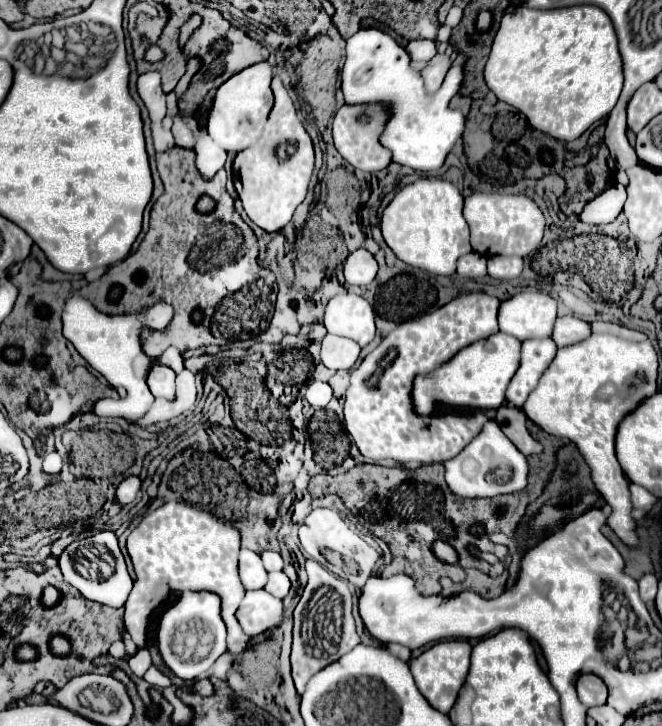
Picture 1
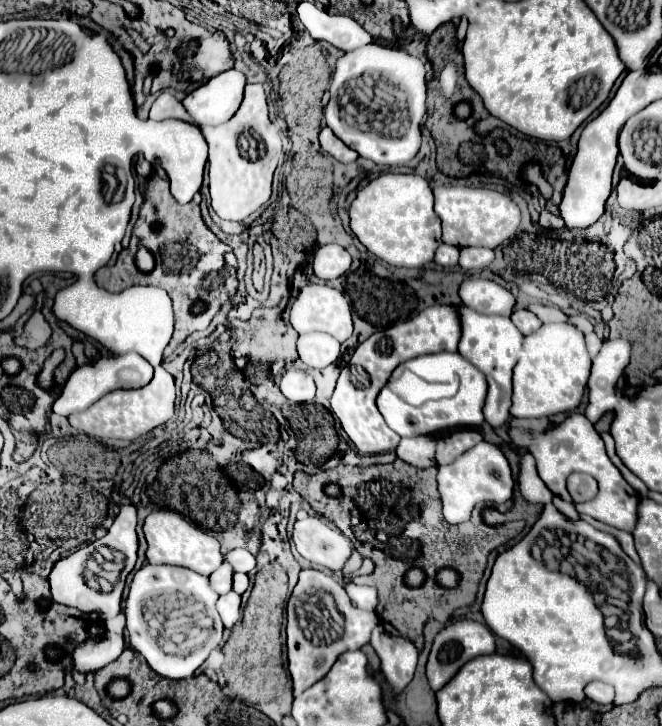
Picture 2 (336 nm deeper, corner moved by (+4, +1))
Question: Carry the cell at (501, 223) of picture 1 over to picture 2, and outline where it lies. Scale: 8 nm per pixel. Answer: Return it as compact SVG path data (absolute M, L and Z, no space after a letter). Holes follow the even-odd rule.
M441 185L433 187L435 195L435 213L441 219L443 227L443 243L455 247L469 247L469 245L485 245L489 249L505 247L513 241L521 215L519 207L511 201L509 195L491 191L491 189L475 189L475 187L461 187L461 185ZM449 241L483 241L483 243L449 243Z

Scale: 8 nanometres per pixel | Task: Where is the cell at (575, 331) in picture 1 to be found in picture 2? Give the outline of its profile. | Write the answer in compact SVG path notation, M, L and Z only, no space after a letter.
M527 309L513 311L513 313L511 313L511 321L515 323L515 327L517 327L523 335L533 333L533 331L537 331L537 329L541 327L541 321L539 321L531 311L527 311Z

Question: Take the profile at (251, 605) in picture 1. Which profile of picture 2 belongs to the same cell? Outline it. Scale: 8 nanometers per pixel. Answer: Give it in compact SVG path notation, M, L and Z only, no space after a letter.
M229 591L227 595L221 595L217 599L217 611L223 619L223 625L231 629L241 619L241 595L235 591Z

